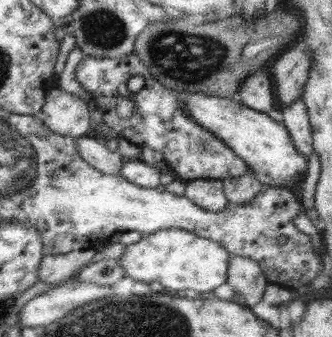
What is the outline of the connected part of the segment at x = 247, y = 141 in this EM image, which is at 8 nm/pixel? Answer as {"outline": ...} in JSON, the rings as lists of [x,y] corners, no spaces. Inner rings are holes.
{"outline":[[[265,70],[246,75],[241,80],[236,98],[201,92],[186,94],[184,97],[186,97],[186,111],[190,113],[189,116],[200,126],[219,136],[228,148],[232,148],[265,187],[282,187],[297,192],[306,176],[307,156],[300,154],[294,148],[288,129],[278,120],[278,117],[274,120],[268,118],[268,114],[274,113],[274,95],[272,95],[271,79],[268,78]]]}

